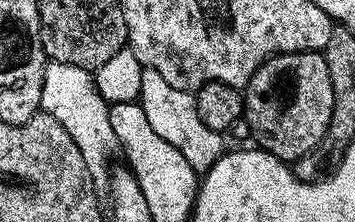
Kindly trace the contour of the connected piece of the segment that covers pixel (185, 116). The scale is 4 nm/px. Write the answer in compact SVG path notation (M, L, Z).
M143 68L141 73L142 85L138 104L142 107L142 111L146 111L146 120L150 122L150 127L154 127L154 132L162 135L166 143L172 143L174 147L178 147L178 151L182 151L186 163L194 167L197 175L207 173L226 151L225 134L214 131L206 127L206 123L202 123L198 115L195 92L170 87L170 83L166 83L166 79L162 79L162 75L158 75L158 71L153 69Z

